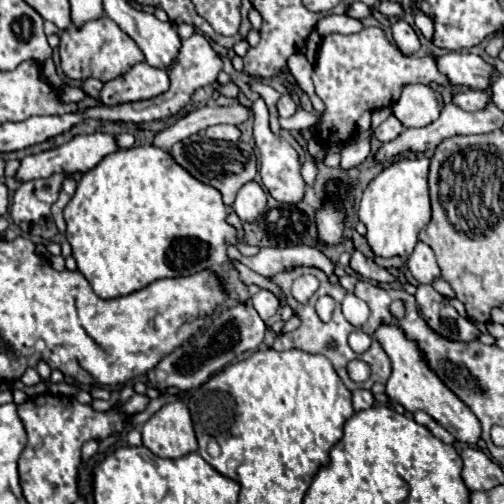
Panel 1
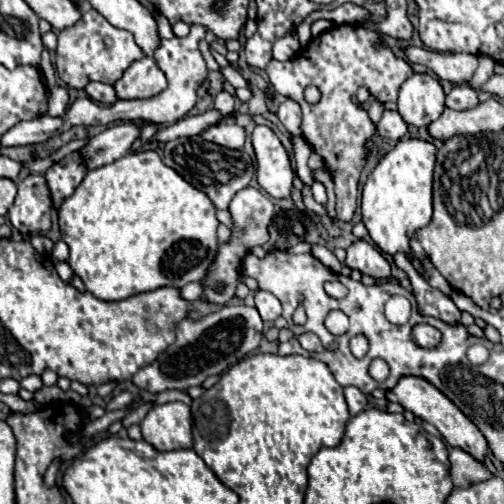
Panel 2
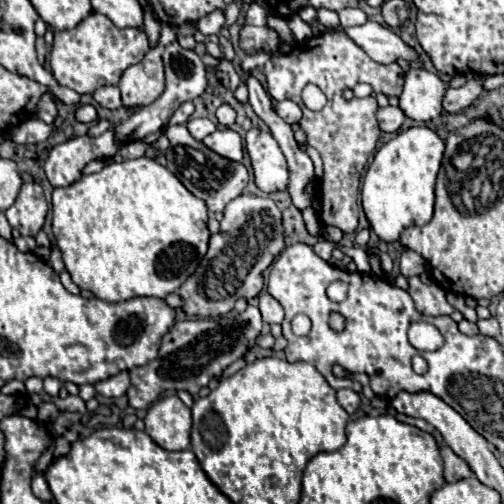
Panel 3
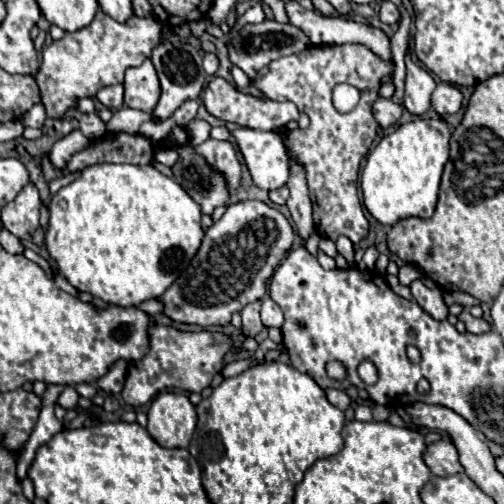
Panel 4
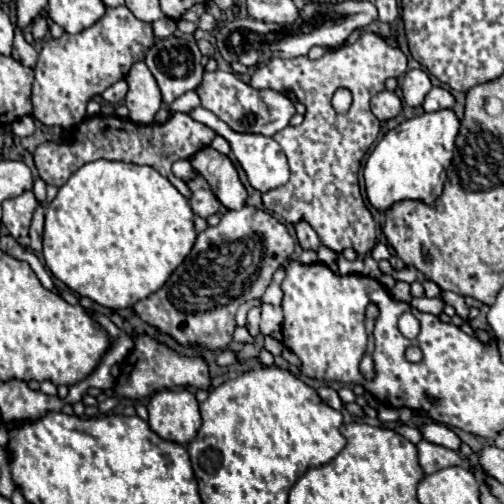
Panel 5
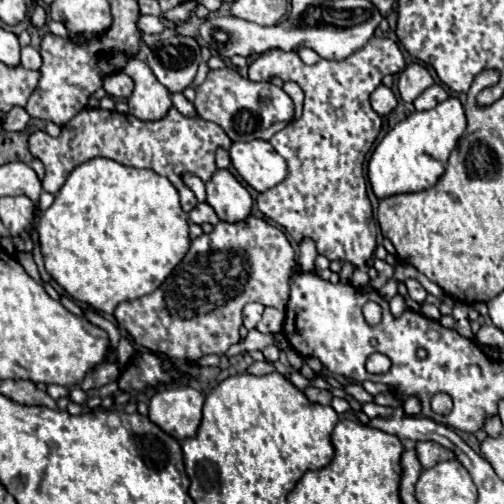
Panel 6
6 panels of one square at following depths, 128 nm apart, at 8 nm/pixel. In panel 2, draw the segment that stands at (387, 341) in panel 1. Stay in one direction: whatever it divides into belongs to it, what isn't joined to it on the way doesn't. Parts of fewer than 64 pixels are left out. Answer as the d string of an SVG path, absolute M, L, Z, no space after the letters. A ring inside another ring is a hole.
M402 376L398 384L386 392L386 398L390 402L398 402L404 410L410 410L414 416L434 424L440 430L446 444L462 448L470 452L476 460L484 462L484 454L488 452L488 442L482 436L482 432L476 428L476 424L472 424L472 420L468 420L468 416L460 412L460 408L456 408L456 404L452 404L452 400L448 400L434 384L428 384L428 380L420 380L420 376Z

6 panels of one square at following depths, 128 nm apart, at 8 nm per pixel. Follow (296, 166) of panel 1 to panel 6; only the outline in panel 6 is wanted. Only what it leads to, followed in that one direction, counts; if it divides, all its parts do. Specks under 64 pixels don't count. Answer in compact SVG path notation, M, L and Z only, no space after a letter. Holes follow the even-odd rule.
M172 94L172 104L174 104L176 110L178 110L180 114L184 114L184 116L198 116L194 104L188 102L182 94ZM266 140L232 142L230 158L242 180L256 192L274 188L288 176L286 160Z

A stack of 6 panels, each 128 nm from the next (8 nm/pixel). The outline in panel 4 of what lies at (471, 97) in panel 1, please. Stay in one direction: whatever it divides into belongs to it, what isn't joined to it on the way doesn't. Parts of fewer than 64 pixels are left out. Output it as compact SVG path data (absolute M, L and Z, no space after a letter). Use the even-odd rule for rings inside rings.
M440 82L432 94L432 106L440 116L456 114L462 108L462 100L464 100L464 94L460 92L460 88L446 82Z

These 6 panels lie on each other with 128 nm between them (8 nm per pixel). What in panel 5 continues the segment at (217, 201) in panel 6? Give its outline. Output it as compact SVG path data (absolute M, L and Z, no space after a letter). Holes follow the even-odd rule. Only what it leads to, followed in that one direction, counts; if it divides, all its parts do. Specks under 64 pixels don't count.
M212 146L202 148L192 156L190 164L208 180L212 192L228 210L238 210L246 202L246 188L242 186L238 172L226 154L220 154Z

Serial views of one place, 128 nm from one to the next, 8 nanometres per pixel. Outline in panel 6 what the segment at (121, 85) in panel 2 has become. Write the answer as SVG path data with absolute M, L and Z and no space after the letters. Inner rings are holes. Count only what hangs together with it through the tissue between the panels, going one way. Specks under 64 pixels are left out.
M132 58L124 72L134 80L134 92L128 98L130 114L144 122L164 118L172 108L170 92L156 80L150 66L138 58Z

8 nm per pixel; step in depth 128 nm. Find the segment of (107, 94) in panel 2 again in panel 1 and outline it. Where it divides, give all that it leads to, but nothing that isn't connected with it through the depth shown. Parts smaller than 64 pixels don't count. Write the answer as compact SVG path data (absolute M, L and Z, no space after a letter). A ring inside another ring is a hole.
M88 78L88 80L84 80L84 82L80 84L80 88L82 88L88 96L96 98L96 96L100 94L100 90L102 90L102 82L96 80L96 78Z

